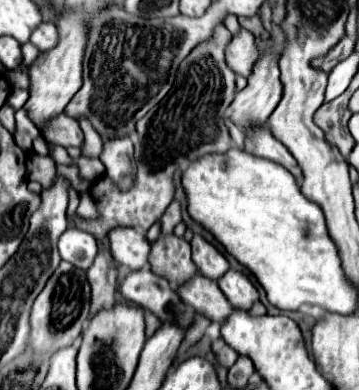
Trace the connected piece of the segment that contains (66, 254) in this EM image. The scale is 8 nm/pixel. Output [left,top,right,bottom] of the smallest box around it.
[58,227,98,269]

